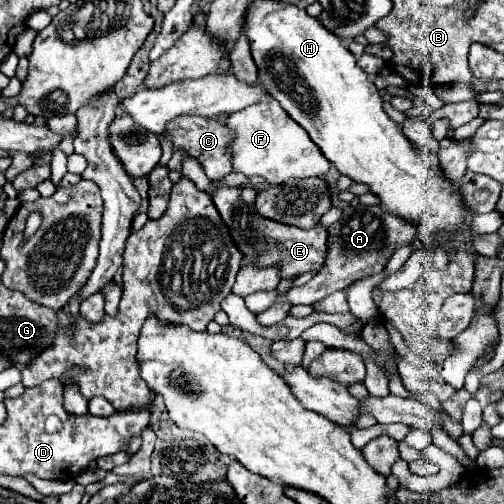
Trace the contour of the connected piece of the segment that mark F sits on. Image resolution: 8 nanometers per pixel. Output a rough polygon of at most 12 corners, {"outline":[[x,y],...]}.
{"outline":[[275,102],[227,120],[233,172],[271,186],[329,160]]}

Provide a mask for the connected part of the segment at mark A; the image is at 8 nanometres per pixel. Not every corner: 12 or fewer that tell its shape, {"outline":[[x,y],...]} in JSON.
{"outline":[[347,206],[329,226],[325,268],[283,300],[315,304],[383,272],[415,240],[379,206]]}

